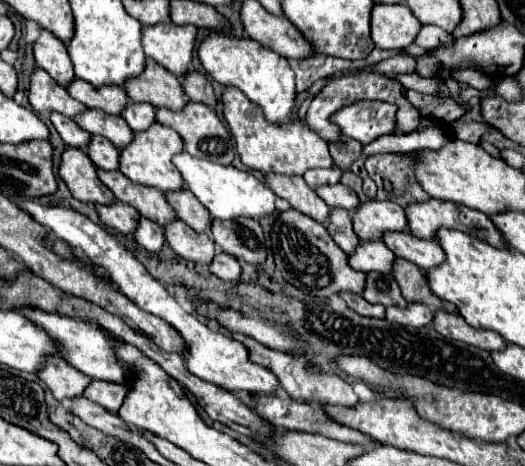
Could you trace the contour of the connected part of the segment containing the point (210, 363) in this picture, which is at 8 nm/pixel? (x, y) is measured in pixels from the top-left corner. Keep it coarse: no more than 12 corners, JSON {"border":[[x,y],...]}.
{"border":[[16,200],[184,340],[186,368],[234,392],[276,394],[242,342],[186,312],[84,214]]}

